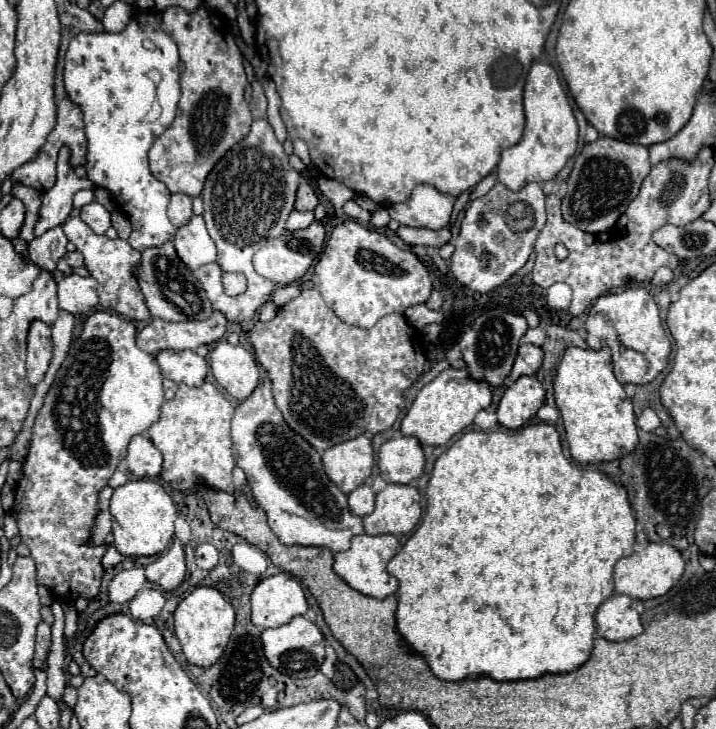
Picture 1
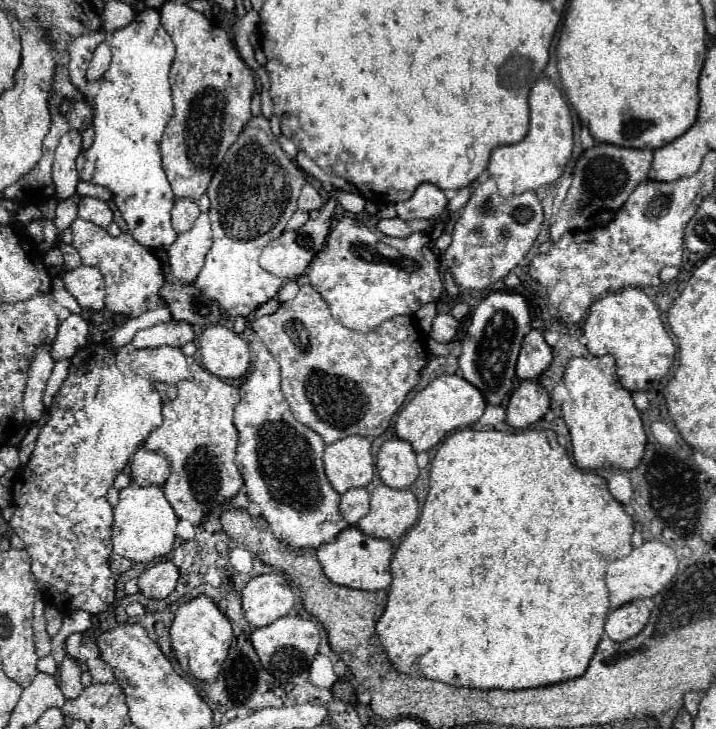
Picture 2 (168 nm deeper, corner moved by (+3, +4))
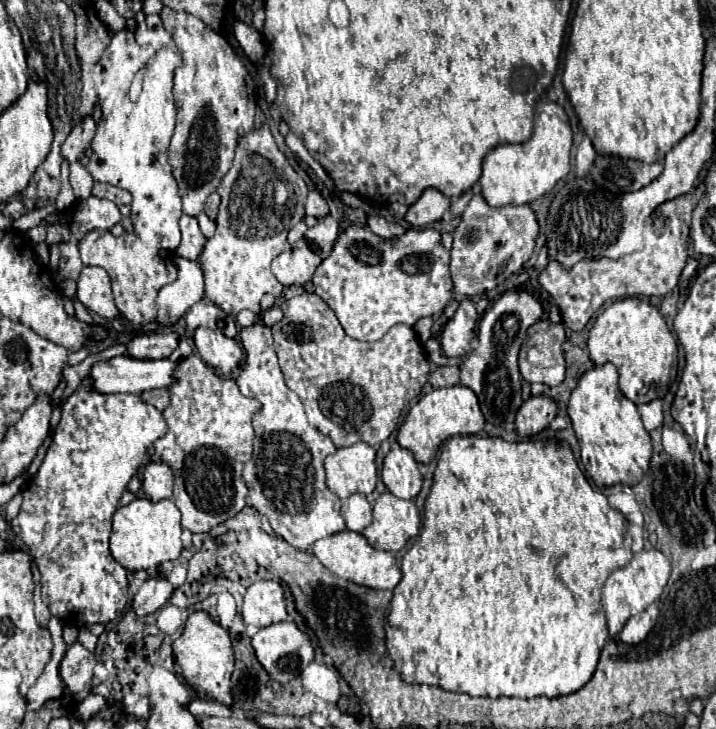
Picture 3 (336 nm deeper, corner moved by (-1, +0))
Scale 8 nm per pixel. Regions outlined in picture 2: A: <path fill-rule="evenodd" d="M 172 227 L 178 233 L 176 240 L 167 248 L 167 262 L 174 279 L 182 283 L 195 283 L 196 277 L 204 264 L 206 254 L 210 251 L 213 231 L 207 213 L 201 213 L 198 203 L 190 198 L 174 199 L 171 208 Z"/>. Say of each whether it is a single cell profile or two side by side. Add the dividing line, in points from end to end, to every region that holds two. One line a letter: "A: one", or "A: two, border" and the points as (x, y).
A: two, border (201, 213), (187, 229), (178, 233)

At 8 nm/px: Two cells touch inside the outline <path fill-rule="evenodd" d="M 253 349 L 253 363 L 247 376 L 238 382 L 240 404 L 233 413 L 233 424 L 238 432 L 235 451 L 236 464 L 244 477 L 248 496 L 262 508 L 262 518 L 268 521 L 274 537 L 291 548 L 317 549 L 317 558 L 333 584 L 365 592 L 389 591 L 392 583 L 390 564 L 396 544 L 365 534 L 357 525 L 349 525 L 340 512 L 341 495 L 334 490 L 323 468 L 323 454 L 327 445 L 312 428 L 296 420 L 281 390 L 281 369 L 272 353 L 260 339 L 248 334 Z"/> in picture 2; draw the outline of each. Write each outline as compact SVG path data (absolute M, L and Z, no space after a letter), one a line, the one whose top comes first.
M248 334L248 339L253 349L253 363L247 376L238 382L241 400L233 413L233 424L238 432L235 461L244 477L248 496L262 508L262 518L268 521L274 537L291 548L318 549L322 544L333 542L349 526L340 512L341 495L331 486L323 468L327 445L312 428L294 417L281 390L281 369L272 353L254 334Z
M349 525L333 542L322 544L317 549L317 558L326 577L333 584L365 590L365 592L389 591L392 583L390 564L395 547L393 541L373 538L365 534L357 525Z

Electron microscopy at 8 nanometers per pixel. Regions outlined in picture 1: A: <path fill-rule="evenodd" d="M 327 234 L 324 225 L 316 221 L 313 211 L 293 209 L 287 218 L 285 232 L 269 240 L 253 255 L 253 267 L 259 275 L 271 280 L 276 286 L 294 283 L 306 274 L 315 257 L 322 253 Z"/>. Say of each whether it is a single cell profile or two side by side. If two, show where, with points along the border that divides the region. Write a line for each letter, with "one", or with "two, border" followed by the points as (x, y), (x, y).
A: two, border (315, 221), (307, 227), (286, 230)

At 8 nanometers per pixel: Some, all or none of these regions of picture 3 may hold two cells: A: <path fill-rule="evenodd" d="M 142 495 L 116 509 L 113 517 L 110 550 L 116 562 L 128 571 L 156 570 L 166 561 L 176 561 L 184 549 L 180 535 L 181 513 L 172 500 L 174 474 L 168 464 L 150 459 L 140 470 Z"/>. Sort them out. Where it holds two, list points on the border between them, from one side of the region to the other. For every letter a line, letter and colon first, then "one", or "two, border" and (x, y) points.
A: two, border (141, 495), (153, 501), (157, 501), (160, 498), (171, 499)

